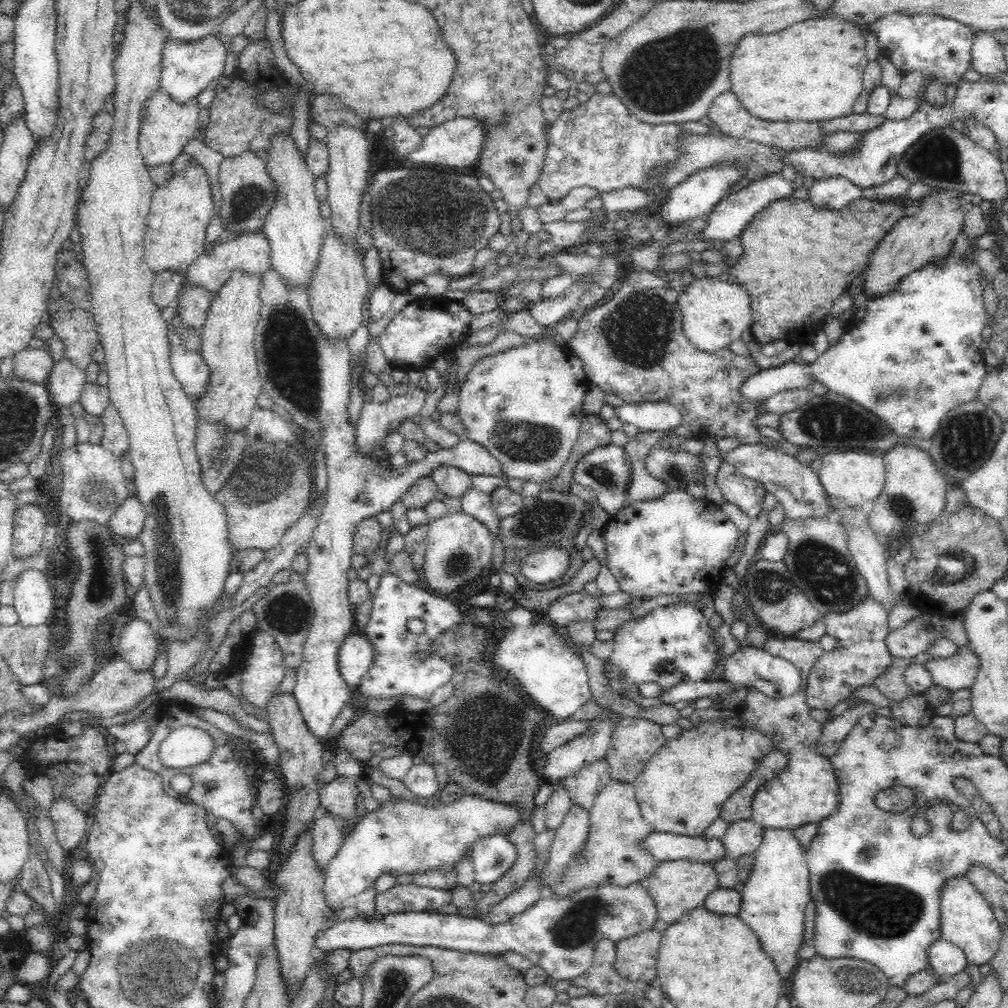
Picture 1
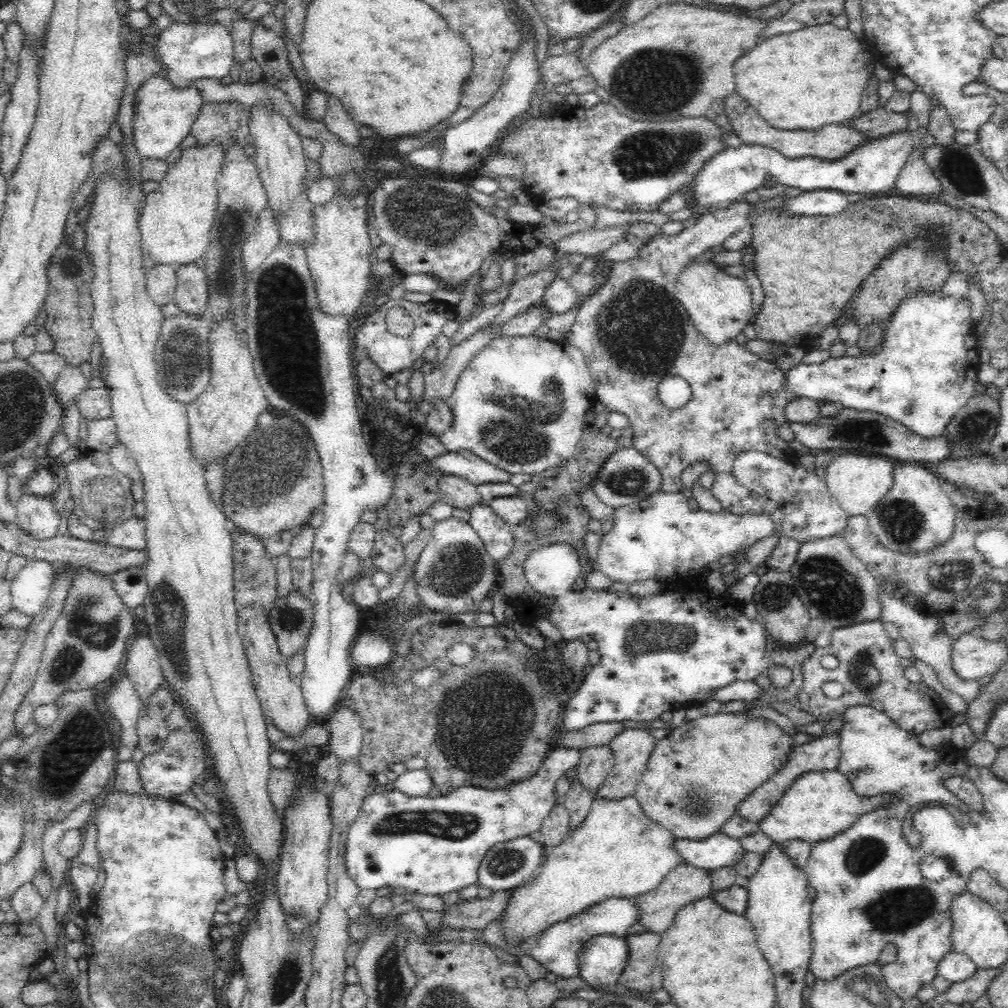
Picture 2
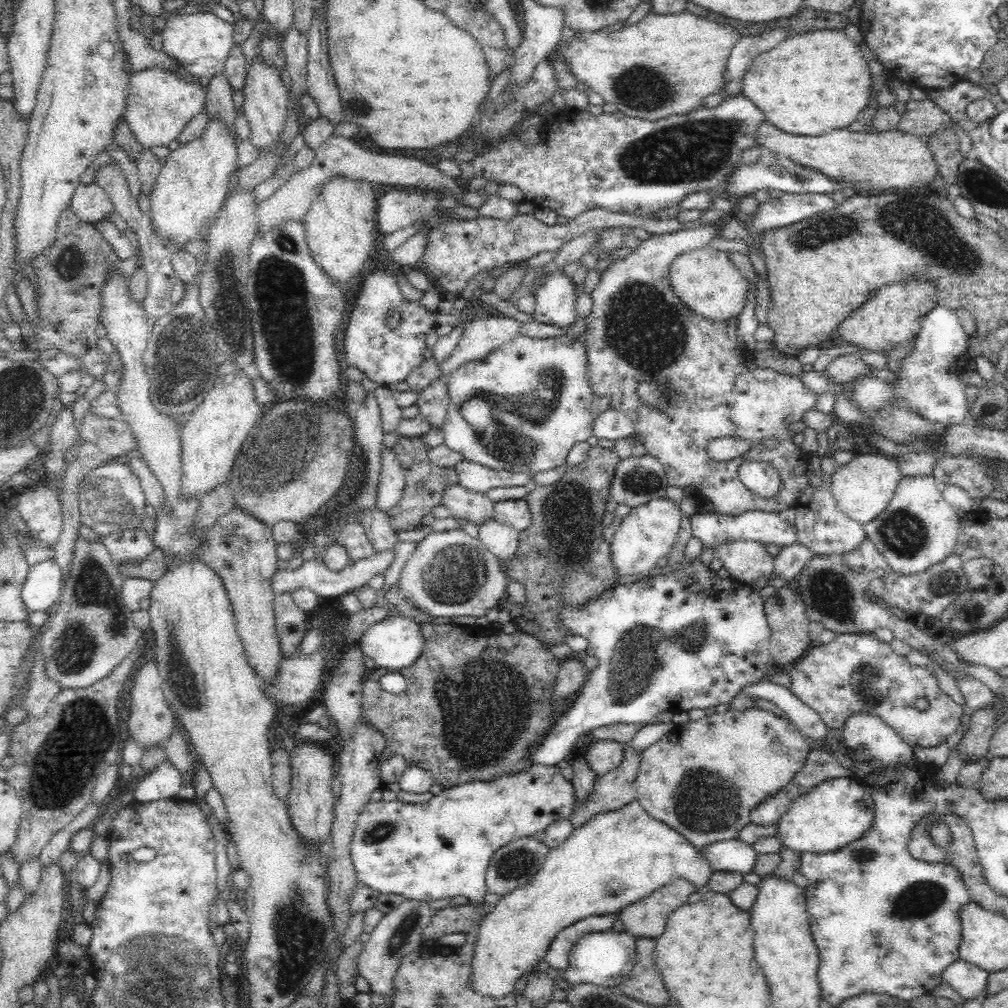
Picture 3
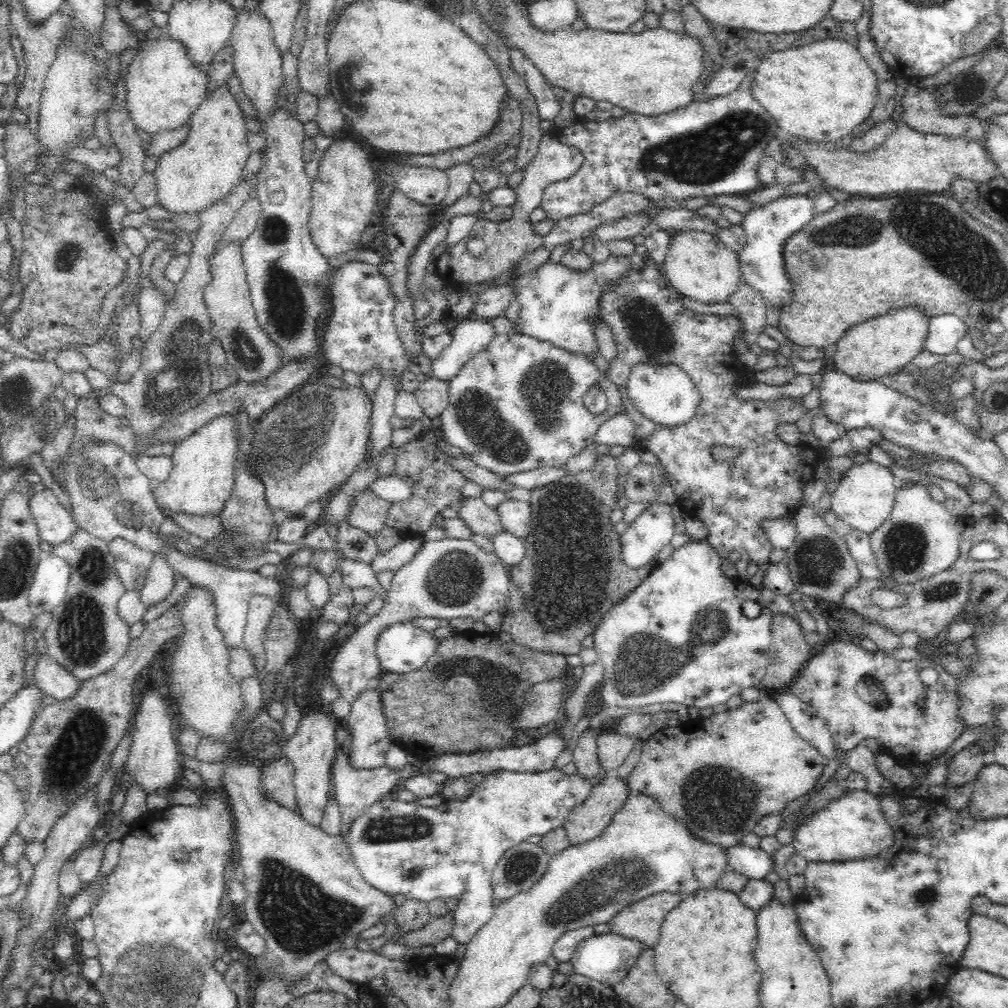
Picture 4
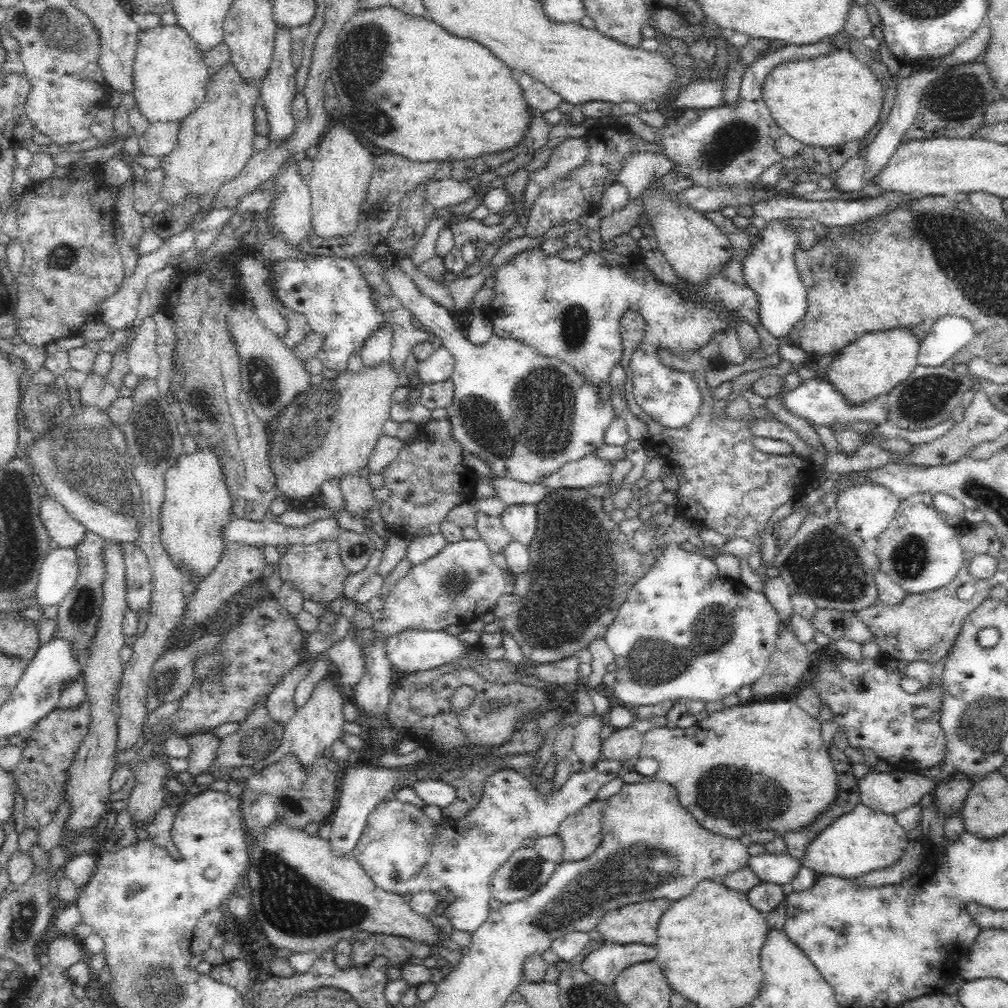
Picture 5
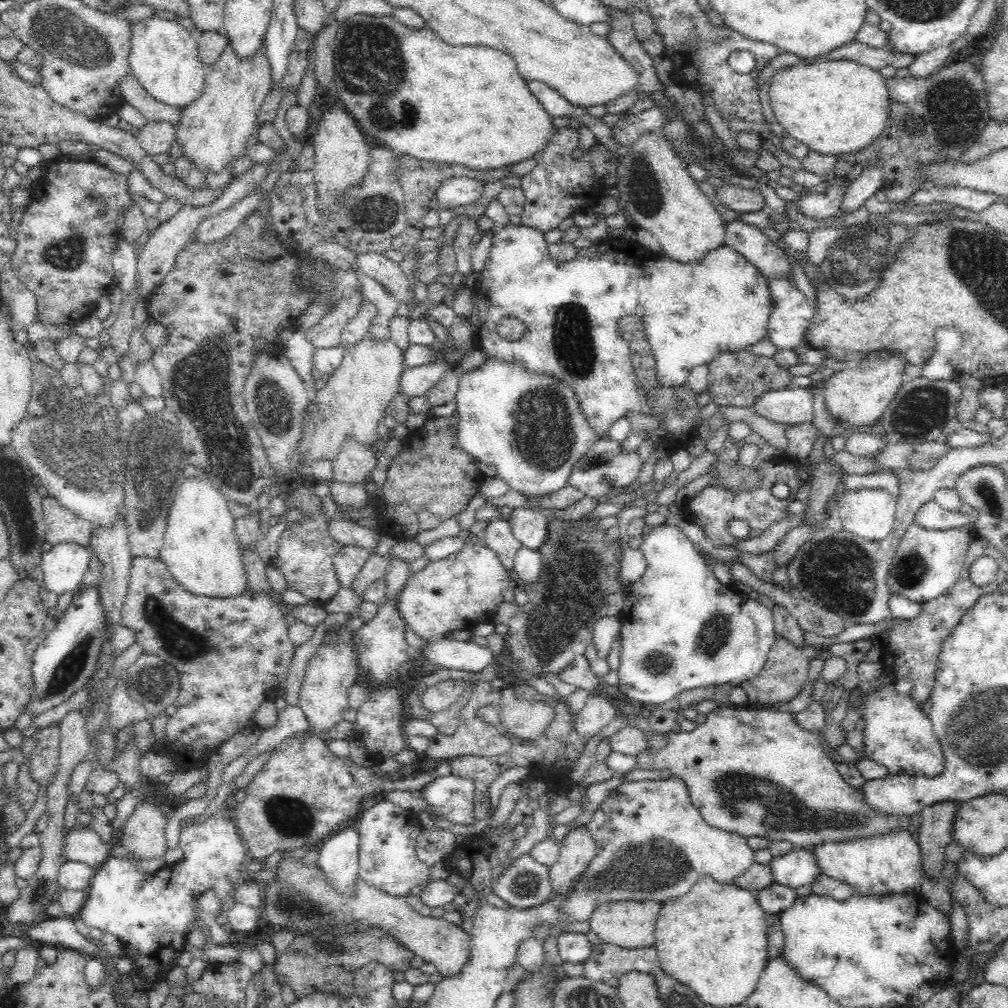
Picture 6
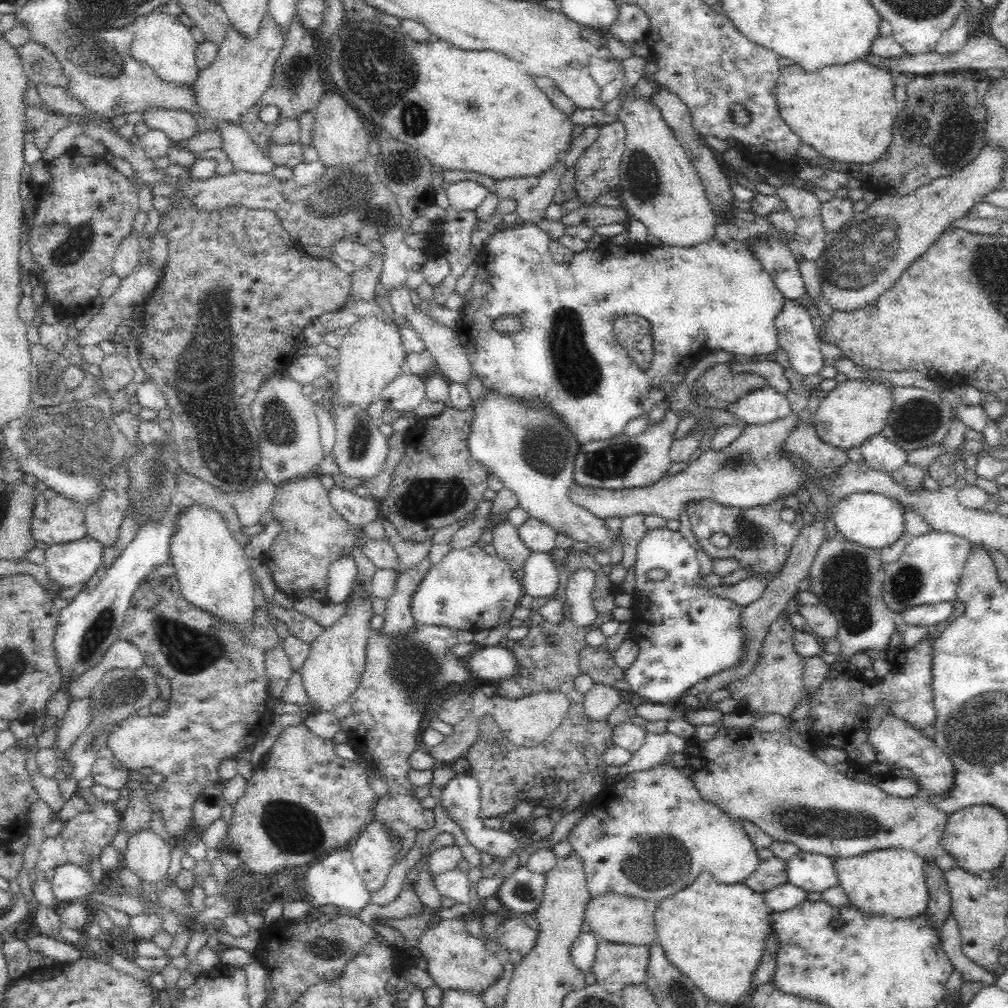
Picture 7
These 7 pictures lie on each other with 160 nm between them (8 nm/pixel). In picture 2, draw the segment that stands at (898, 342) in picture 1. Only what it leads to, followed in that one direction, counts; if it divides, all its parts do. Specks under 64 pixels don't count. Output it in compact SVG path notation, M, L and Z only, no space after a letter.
M912 292L904 296L892 316L880 324L881 342L870 351L860 348L858 356L830 356L820 363L802 363L786 370L784 387L796 397L814 399L819 402L833 400L846 408L870 410L890 417L909 431L924 438L935 438L943 434L954 412L976 395L976 388L982 386L978 380L980 360L978 357L976 321L970 310L972 303L968 296L956 298L936 292Z

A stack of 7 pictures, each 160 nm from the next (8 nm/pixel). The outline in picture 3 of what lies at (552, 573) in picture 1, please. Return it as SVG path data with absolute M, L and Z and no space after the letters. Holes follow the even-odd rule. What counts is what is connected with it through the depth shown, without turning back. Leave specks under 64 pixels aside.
M694 560L694 564L687 564L684 561L682 568L674 574L662 574L646 580L645 582L634 582L625 585L615 585L614 587L604 590L600 596L588 600L582 606L562 606L560 608L560 621L562 625L574 635L580 635L588 641L589 646L595 650L596 658L599 662L596 668L588 671L586 682L577 694L576 700L572 706L566 710L563 716L556 719L554 724L548 730L547 734L531 752L531 762L545 764L546 766L555 766L561 760L570 759L573 754L582 746L584 737L591 730L599 726L608 726L609 724L642 724L649 725L654 723L658 714L671 712L688 712L692 709L708 709L711 706L730 703L734 696L747 686L765 679L771 670L770 662L773 660L771 655L771 630L768 626L766 615L764 614L763 598L756 593L756 590L746 583L729 578L716 578L708 566L700 563L700 560ZM592 741L581 750L588 768L597 777L605 775L622 762L622 744L614 741Z

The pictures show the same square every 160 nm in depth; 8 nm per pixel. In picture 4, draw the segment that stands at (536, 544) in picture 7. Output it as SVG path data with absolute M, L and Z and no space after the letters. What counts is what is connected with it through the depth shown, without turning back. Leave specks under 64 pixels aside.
M504 500L495 510L501 520L503 530L506 532L521 539L530 532L532 510L528 502Z

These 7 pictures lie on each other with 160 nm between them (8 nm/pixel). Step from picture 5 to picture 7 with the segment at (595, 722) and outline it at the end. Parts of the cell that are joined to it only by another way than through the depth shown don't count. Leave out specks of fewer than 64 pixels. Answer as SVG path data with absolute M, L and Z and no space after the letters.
M592 685L583 696L583 712L592 721L607 719L622 699L622 692L615 686Z

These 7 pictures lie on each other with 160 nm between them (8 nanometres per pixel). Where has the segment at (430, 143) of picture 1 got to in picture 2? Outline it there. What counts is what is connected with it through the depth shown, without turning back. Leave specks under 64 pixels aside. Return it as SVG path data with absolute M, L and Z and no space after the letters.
M531 29L523 36L519 51L510 59L504 71L502 86L496 96L468 116L464 122L453 124L444 130L439 143L443 145L437 168L443 172L466 172L474 166L479 166L486 154L498 143L501 132L508 122L518 116L527 114L530 110L531 95L538 82L538 63L536 63L536 36Z

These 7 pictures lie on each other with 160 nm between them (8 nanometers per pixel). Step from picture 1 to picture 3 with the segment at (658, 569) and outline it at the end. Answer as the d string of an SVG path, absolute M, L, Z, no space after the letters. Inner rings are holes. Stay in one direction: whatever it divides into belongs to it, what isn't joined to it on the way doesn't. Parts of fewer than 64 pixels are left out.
M671 498L650 500L646 504L632 507L614 531L609 541L610 558L619 576L648 574L659 567L662 558L668 558L678 539L682 512L680 503ZM749 511L740 515L718 513L694 513L691 516L692 536L698 538L702 546L717 550L719 544L730 541L754 541L764 544L776 544L780 547L797 542L795 523L780 519L778 513Z

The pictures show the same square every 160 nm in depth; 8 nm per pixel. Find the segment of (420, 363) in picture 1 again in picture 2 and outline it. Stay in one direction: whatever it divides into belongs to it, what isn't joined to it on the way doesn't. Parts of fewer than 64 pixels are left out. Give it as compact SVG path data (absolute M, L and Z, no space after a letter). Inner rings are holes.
M402 298L390 299L382 305L380 310L373 311L367 316L364 324L359 326L356 335L356 344L361 350L365 350L367 356L370 356L374 362L384 372L394 374L400 372L402 368L408 368L414 365L418 358L422 357L422 353L430 344L433 344L437 336L442 333L443 326L456 317L455 307L448 304L446 301L438 301L431 299L425 303L415 303ZM394 306L401 306L408 311L414 320L414 329L412 334L408 337L400 338L388 331L386 325L386 315Z

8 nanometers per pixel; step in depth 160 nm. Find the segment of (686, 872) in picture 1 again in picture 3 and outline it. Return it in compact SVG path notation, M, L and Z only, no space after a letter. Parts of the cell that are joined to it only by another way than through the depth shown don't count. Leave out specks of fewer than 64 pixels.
M674 878L651 895L628 904L619 913L619 920L626 927L625 933L634 938L647 937L656 940L665 932L671 913L686 904L689 896L697 890L697 886L689 880Z

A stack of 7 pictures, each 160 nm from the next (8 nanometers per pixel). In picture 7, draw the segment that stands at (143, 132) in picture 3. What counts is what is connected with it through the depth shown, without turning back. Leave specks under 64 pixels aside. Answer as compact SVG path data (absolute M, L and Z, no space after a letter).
M153 11L148 15L133 17L127 28L134 35L129 51L138 64L152 69L162 82L185 88L192 88L196 84L199 75L195 59L198 42L192 37L188 26L184 26L178 17Z

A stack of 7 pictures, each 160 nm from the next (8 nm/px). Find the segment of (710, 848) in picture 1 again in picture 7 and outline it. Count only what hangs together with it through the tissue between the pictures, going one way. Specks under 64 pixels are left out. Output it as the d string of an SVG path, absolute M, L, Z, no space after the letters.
M798 851L786 863L788 883L810 892L824 892L838 886L832 858L817 852Z

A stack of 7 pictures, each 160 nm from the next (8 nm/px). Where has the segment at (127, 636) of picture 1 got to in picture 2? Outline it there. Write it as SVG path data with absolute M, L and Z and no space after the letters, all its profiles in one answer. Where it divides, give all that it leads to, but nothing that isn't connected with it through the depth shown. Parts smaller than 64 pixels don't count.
M148 634L132 636L127 647L125 670L143 701L164 682L159 652Z

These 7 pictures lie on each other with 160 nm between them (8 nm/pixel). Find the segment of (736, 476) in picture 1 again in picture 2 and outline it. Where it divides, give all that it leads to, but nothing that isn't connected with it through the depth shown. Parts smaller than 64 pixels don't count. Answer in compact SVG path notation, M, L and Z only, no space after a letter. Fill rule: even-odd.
M747 197L745 200L736 200L734 202L722 204L721 206L714 206L709 210L698 213L694 217L691 226L686 228L686 230L682 230L679 234L676 234L676 236L666 236L666 234L660 233L659 235L648 239L645 243L641 243L639 255L635 259L614 263L612 270L610 270L610 274L608 274L607 281L604 282L596 292L592 293L590 297L586 297L584 304L579 308L575 323L572 325L570 331L564 334L564 338L568 339L568 343L577 346L583 352L586 366L594 379L597 400L604 404L604 406L607 407L607 410L620 412L629 418L631 427L634 429L632 447L640 452L651 464L654 464L660 472L662 484L660 484L661 488L659 492L680 492L682 488L680 480L682 471L688 467L692 467L697 462L706 461L710 464L710 467L712 467L711 471L713 471L716 476L716 481L711 487L713 495L718 499L718 501L721 501L724 510L728 510L736 515L761 513L772 514L779 508L779 505L776 502L754 493L754 491L746 488L746 486L738 482L733 474L733 461L736 459L736 456L739 456L746 450L764 452L790 463L794 463L798 460L799 456L792 448L790 448L789 442L782 440L782 438L776 434L776 426L787 421L786 417L784 417L784 406L786 406L790 400L794 400L796 396L784 387L784 380L786 380L784 371L781 371L778 367L774 366L774 363L770 363L750 352L747 348L744 348L743 345L738 344L735 339L729 340L727 343L721 344L720 346L714 346L712 343L708 343L708 339L704 338L704 335L696 330L694 323L692 323L688 316L688 312L686 312L682 303L677 300L675 295L675 282L677 281L679 274L682 272L682 269L695 256L702 254L702 252L706 252L706 250L712 248L712 246L722 244L727 238L740 233L742 230L749 229L752 224L750 214L755 212L757 200L758 197ZM665 376L681 376L684 380L689 382L689 385L691 386L690 400L688 400L682 408L670 409L667 406L664 406L662 401L659 399L658 383Z

